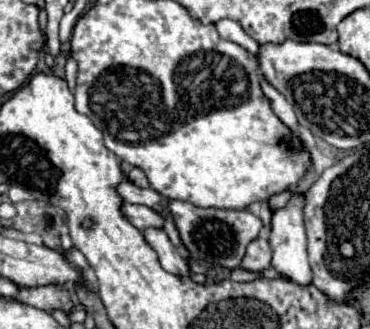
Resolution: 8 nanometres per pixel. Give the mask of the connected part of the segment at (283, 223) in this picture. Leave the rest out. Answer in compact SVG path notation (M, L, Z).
M293 190L287 204L283 208L273 210L269 246L271 246L271 252L273 252L273 262L271 262L273 268L281 276L305 286L305 284L311 284L311 268L309 268L309 262L307 262L307 236L305 236L305 224L303 224L303 208L305 208L303 194Z

